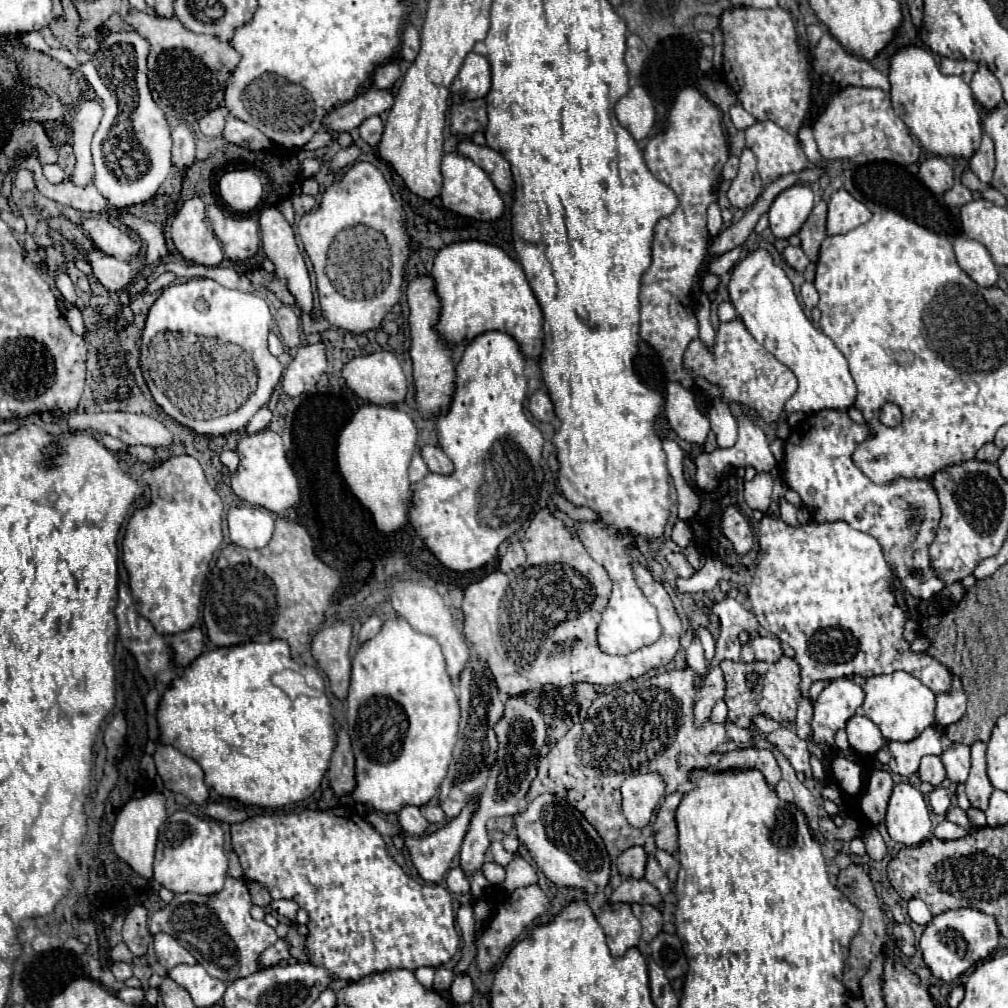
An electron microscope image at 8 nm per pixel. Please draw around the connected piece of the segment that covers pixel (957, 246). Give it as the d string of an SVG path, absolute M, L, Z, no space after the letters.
M956 236L954 238L954 254L962 270L974 278L980 286L994 286L998 280L998 266L994 264L990 252L976 240Z

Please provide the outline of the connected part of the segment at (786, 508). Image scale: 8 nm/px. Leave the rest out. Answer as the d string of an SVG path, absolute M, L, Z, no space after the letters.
M780 498L780 516L784 518L784 522L788 522L788 524L796 526L796 524L798 524L796 512L798 512L798 508L796 508L796 506L792 506L790 502L786 502L786 498Z

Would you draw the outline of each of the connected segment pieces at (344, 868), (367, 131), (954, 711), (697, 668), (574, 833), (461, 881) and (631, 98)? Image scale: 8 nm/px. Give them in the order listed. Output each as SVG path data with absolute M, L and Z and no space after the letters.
M336 806L330 810L304 810L300 814L280 814L280 816L254 816L246 822L240 824L232 824L230 828L232 834L232 848L240 858L242 870L244 870L244 878L246 880L256 880L260 884L264 884L270 892L270 896L274 900L278 898L292 898L298 902L298 906L302 910L308 912L310 916L310 936L306 938L306 950L308 950L308 958L314 966L324 966L326 970L330 970L334 980L358 980L366 974L372 972L382 972L382 970L392 970L392 968L406 968L406 970L418 970L422 966L430 966L430 968L438 968L444 966L452 960L452 956L458 950L460 944L460 936L456 932L454 926L454 912L452 912L452 898L448 894L448 890L444 890L438 884L418 884L416 880L410 880L404 870L394 862L394 858L388 854L386 844L382 840L382 836L358 814L354 812L354 808L350 806Z
M370 116L360 126L360 138L364 142L368 142L370 146L376 146L380 142L380 138L382 138L382 130L384 130L384 126L382 126L380 116Z
M952 674L952 686L946 694L938 694L936 696L936 722L940 726L948 726L948 724L954 724L958 722L964 712L966 712L966 692L964 692L964 686L960 682L960 678L956 674Z
M694 636L694 640L692 640L692 644L690 644L690 648L686 650L686 664L690 666L690 668L694 668L694 672L698 672L698 674L706 674L708 670L706 670L706 658L704 658L704 650L702 650L702 644L700 644L700 640Z
M540 794L528 802L526 810L514 816L514 828L518 840L528 848L536 866L548 880L558 886L582 888L588 894L604 890L610 880L610 858L600 834L588 824L588 820L556 794Z
M460 868L450 869L446 875L446 884L450 892L456 894L466 894L470 890L470 880Z
M634 86L616 104L616 118L634 140L644 140L650 136L655 125L656 110L643 86Z

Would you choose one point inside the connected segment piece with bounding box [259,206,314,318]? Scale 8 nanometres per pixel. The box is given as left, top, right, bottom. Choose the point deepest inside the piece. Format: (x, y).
(278, 243)

